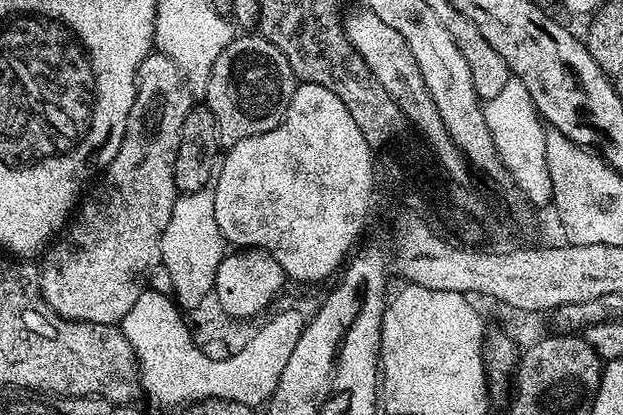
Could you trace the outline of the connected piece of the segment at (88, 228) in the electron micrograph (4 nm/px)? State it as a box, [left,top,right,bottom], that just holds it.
[39,52,193,326]

